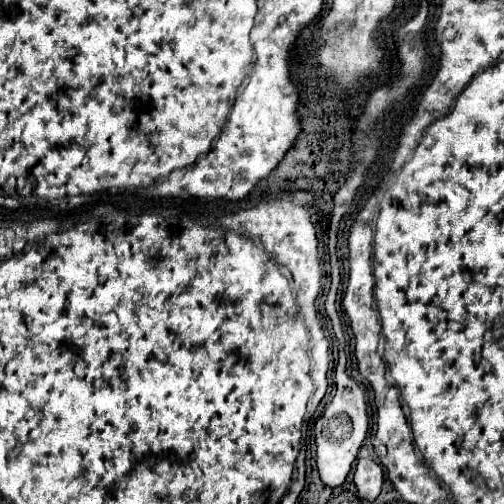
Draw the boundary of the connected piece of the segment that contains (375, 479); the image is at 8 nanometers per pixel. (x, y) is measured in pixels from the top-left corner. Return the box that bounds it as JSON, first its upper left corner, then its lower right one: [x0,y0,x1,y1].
[354,458,384,502]

